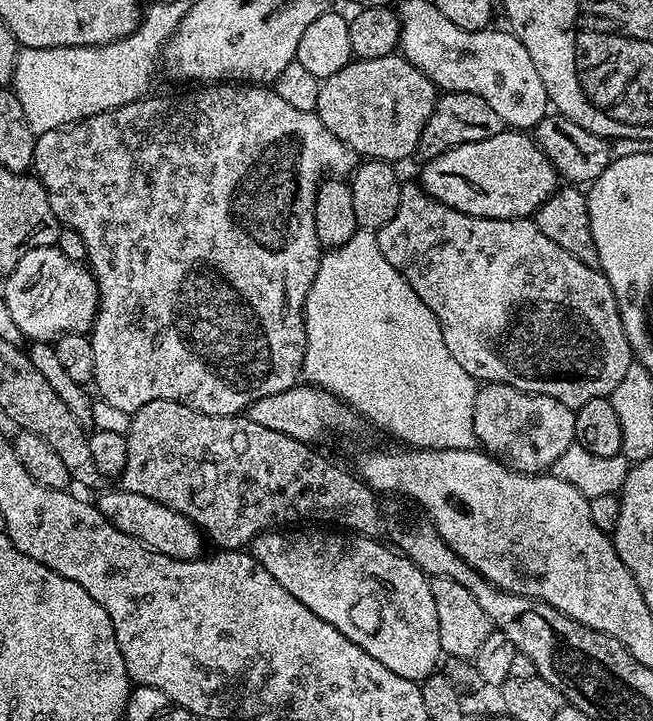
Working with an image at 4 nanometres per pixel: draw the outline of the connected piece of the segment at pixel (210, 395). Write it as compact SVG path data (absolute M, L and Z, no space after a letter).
M212 82L207 86L200 86L197 92L184 92L180 97L176 96L155 96L149 94L143 100L135 100L121 108L115 108L102 114L94 114L85 120L79 120L73 124L67 124L54 130L46 130L36 137L34 146L34 158L32 168L38 177L40 185L46 190L50 198L50 210L59 218L61 225L65 228L78 230L82 234L82 242L86 242L88 247L87 263L90 265L92 275L96 278L96 285L100 291L100 308L96 312L96 320L92 324L90 339L94 346L94 388L97 388L99 399L110 402L110 406L115 406L117 410L126 410L130 414L135 414L139 408L146 406L146 402L158 402L159 400L169 400L170 402L182 402L202 414L211 416L238 416L247 413L248 408L258 398L266 398L266 394L278 394L282 390L295 386L302 376L304 366L304 355L306 354L306 330L304 329L304 303L306 294L310 292L310 286L318 274L322 249L318 242L318 234L314 230L314 198L321 180L329 174L344 178L355 169L358 157L350 146L346 146L316 116L315 112L297 110L295 106L290 106L283 98L278 98L278 94L268 86L253 86L243 82Z

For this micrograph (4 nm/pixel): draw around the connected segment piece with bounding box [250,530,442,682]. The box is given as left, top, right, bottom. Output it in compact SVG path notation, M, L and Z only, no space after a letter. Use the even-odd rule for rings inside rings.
M304 530L263 532L250 545L252 555L263 568L270 570L270 574L276 579L278 586L290 590L290 594L294 594L294 598L298 598L298 602L302 602L302 606L314 610L314 614L318 614L318 618L330 622L330 626L334 626L343 636L350 638L350 642L354 642L359 648L366 650L366 654L370 654L370 658L378 658L378 662L382 662L382 666L386 666L386 670L394 670L394 674L417 682L423 682L427 676L431 676L433 672L437 671L439 664L436 663L442 660L440 639L438 638L438 610L434 610L434 594L430 594L429 577L426 573L417 564L413 564L407 556L397 551L395 547L389 546L387 543L379 544L381 541L371 536L341 534L336 530L328 530L332 532L300 531Z

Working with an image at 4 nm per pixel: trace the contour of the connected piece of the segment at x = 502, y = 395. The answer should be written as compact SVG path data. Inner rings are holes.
M485 383L476 393L474 402L474 434L483 451L507 462L518 472L540 474L551 469L562 454L566 453L576 438L576 413L549 396L537 392L523 392L509 384Z

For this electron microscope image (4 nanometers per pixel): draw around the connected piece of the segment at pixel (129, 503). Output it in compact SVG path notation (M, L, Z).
M123 490L104 492L98 499L98 507L104 517L118 530L130 534L147 548L166 554L175 560L195 560L206 545L206 537L190 518L178 514L178 510L170 510L170 506L162 506L162 502L154 502L154 498L146 498L142 494L134 494Z

